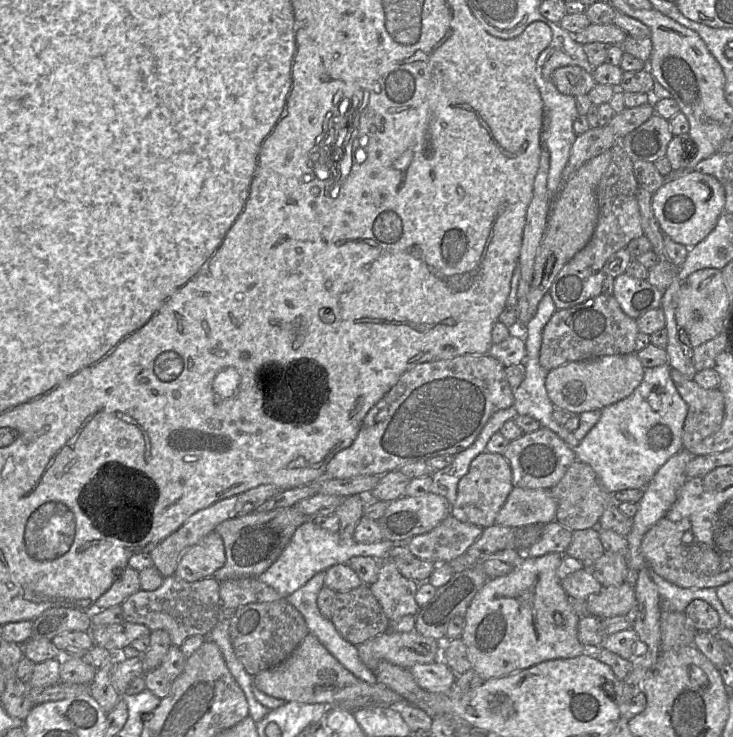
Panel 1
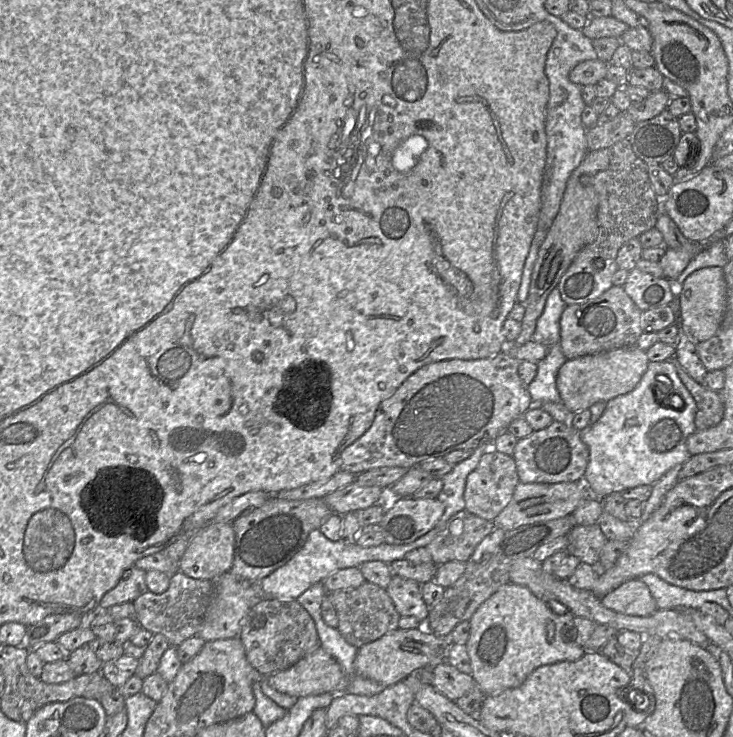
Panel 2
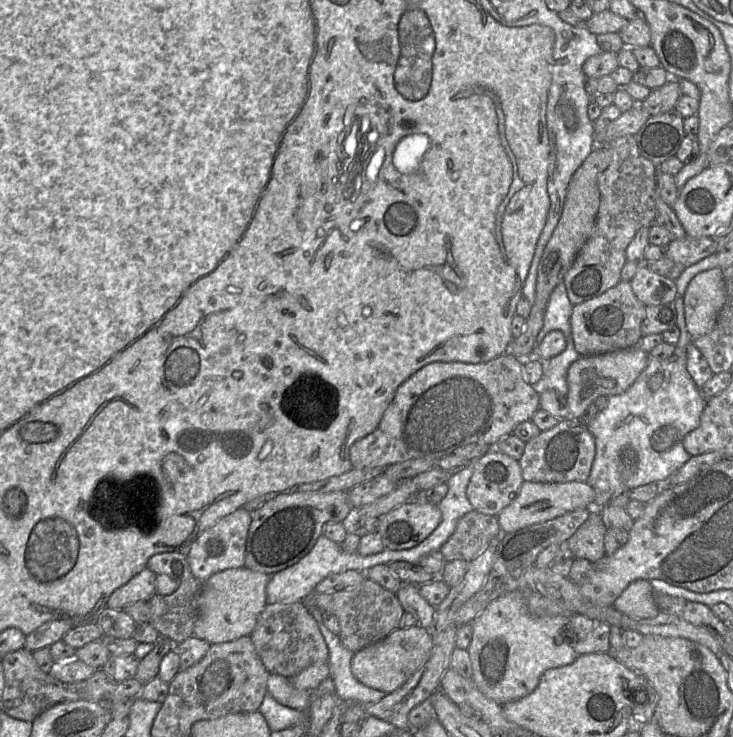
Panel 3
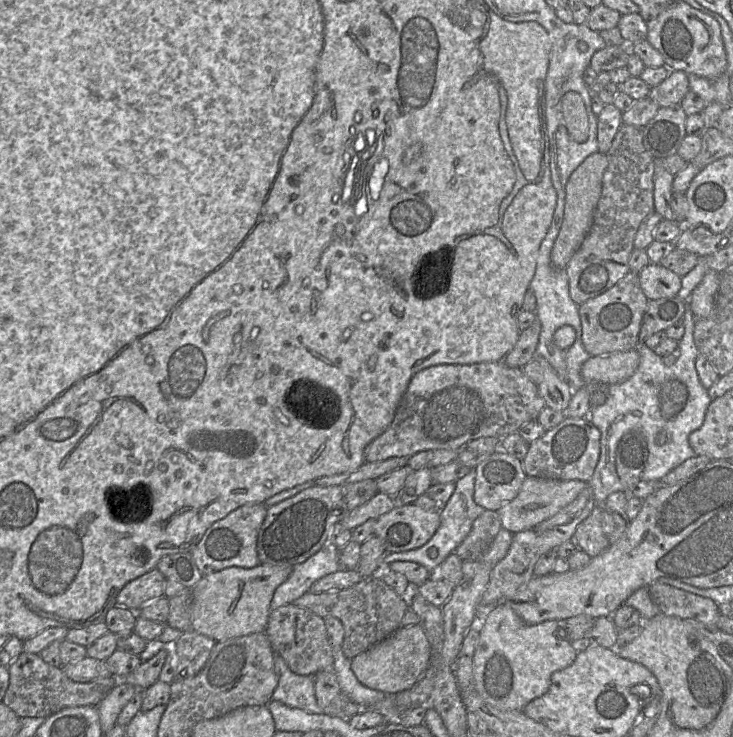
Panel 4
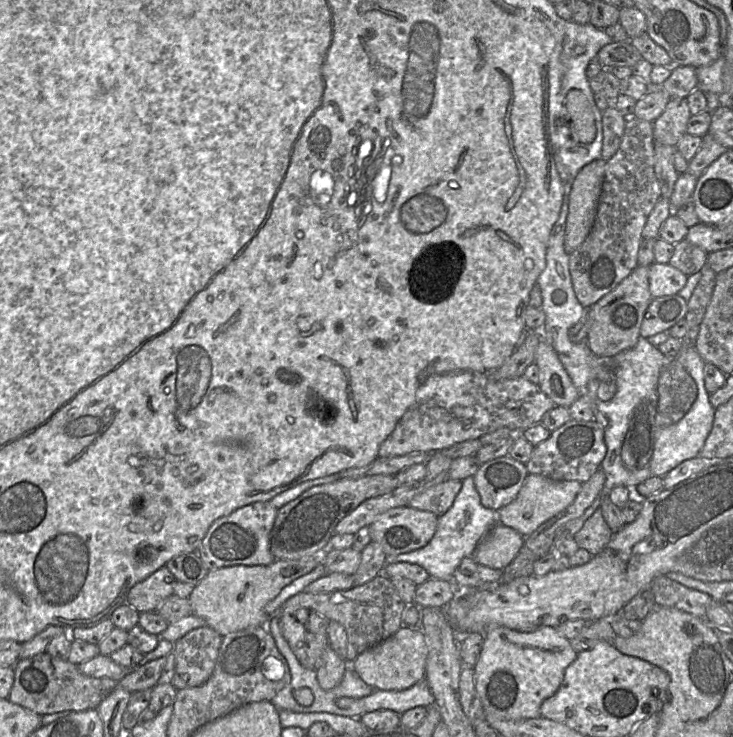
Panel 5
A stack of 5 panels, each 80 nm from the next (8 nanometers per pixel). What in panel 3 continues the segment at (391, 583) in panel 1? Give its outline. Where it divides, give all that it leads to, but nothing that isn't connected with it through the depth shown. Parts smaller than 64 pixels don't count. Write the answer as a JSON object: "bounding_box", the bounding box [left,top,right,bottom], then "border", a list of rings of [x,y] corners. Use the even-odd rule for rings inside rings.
{"bounding_box":[395,583,436,631],"border":[[[403,583],[395,594],[405,612],[411,613],[418,625],[430,631],[436,614],[436,607],[430,605],[420,594],[416,585]]]}

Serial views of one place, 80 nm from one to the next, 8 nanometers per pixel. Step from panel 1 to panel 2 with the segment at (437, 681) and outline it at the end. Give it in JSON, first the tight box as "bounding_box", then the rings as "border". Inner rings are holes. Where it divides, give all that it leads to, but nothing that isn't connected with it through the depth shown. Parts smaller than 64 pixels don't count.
{"bounding_box":[430,661,477,701],"border":[[[446,661],[434,668],[430,684],[452,701],[456,701],[477,686],[471,674],[458,671]]]}

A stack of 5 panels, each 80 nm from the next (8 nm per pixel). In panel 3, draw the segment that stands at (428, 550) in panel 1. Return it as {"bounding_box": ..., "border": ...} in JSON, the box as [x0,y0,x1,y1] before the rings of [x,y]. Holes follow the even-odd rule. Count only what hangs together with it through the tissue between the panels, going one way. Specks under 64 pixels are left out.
{"bounding_box":[439,510,503,562],"border":[[[473,510],[459,519],[454,533],[442,545],[439,552],[443,555],[446,562],[456,559],[470,562],[484,551],[491,541],[496,540],[501,533],[503,532],[499,526],[497,516]]]}

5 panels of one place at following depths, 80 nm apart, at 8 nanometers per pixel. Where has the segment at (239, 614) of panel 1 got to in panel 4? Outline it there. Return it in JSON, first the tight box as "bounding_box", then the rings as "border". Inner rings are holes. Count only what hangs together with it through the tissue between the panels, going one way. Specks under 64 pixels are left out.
{"bounding_box":[264,604,333,675],"border":[[[293,604],[281,606],[270,612],[264,630],[271,646],[298,675],[315,675],[323,670],[333,669],[333,654],[324,618],[308,609]]]}

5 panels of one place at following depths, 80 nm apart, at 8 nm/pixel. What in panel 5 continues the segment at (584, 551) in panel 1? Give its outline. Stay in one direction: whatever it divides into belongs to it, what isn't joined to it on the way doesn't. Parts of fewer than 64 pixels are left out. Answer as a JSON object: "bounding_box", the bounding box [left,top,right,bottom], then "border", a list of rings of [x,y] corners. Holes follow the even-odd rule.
{"bounding_box":[574,508,613,556],"border":[[[598,508],[575,534],[574,540],[579,548],[586,549],[594,556],[606,547],[613,534],[603,517],[601,508]]]}

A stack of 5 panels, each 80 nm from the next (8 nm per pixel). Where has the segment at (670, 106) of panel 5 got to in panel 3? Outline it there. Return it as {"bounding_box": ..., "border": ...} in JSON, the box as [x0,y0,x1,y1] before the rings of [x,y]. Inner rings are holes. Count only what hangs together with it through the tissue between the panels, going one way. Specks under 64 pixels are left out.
{"bounding_box":[634,108,686,166],"border":[[[675,108],[650,116],[634,134],[641,155],[656,166],[675,156],[686,135],[683,120],[683,116]]]}

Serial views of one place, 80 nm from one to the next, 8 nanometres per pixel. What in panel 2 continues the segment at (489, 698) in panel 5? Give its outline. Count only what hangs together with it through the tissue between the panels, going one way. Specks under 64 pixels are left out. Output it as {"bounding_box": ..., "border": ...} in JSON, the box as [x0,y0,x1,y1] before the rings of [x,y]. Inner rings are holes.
{"bounding_box":[465,582,585,695],"border":[[[512,582],[501,586],[479,606],[469,620],[470,633],[465,646],[470,660],[471,676],[476,685],[486,695],[497,694],[520,686],[541,665],[579,659],[585,653],[584,648],[575,641],[565,640],[562,634],[567,624],[573,624],[574,617],[570,612],[554,612],[525,586]]]}

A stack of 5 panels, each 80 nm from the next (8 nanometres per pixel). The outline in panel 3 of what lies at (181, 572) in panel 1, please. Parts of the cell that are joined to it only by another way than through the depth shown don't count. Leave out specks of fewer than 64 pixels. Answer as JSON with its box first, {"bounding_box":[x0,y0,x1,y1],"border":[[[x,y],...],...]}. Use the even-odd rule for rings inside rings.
{"bounding_box":[186,507,252,582],"border":[[[241,507],[206,529],[186,552],[192,575],[200,582],[204,582],[215,573],[244,567],[246,540],[251,521],[252,509]]]}

